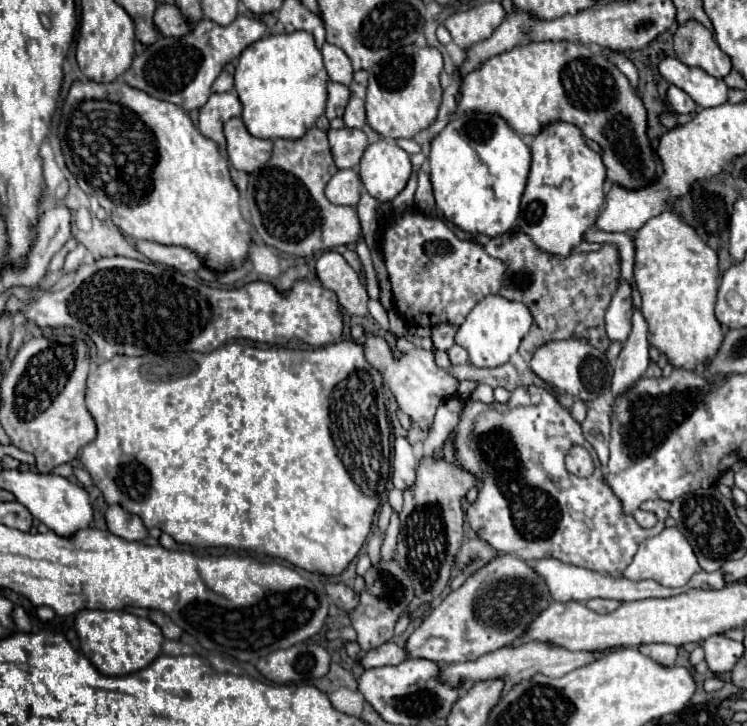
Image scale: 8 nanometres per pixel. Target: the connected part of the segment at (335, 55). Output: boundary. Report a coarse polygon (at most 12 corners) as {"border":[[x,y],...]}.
{"border":[[342,48],[320,50],[330,80],[348,86],[354,70]]}

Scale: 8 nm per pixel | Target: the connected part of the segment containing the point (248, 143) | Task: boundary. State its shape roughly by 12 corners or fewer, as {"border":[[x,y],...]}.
{"border":[[240,118],[224,124],[228,160],[254,172],[272,156],[272,140],[254,138]]}

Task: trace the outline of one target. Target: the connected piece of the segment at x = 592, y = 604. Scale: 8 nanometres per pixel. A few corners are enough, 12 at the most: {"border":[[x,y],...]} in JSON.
{"border":[[594,598],[586,604],[598,614],[608,614],[618,608],[616,600]]}

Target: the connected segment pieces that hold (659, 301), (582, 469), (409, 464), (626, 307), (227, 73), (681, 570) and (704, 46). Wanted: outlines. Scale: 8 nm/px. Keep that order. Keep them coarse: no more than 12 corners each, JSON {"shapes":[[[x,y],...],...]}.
{"shapes":[[[668,206],[634,234],[648,342],[674,366],[722,344],[716,252]],[[570,448],[566,470],[590,476],[592,458],[584,448]],[[394,438],[394,488],[406,490],[414,482],[410,442]],[[620,282],[608,312],[606,334],[624,342],[630,334],[630,284]],[[226,64],[212,92],[234,88],[234,64]],[[664,528],[640,544],[630,580],[686,586],[700,572],[690,542]],[[700,22],[674,34],[680,62],[724,78],[730,58]]]}

